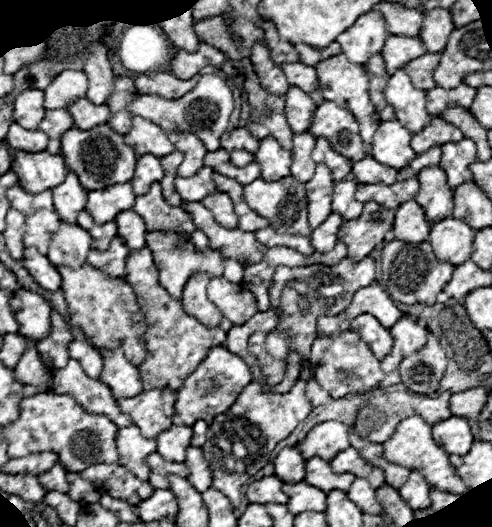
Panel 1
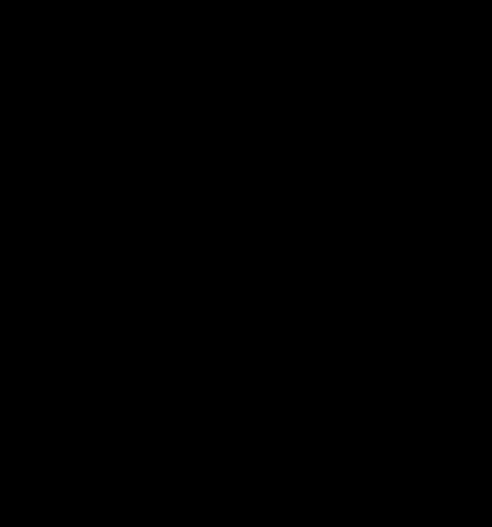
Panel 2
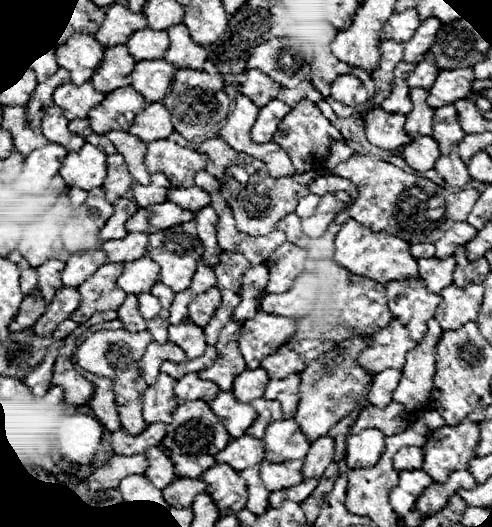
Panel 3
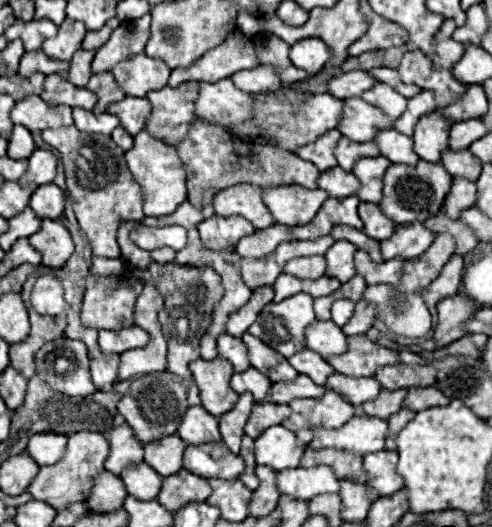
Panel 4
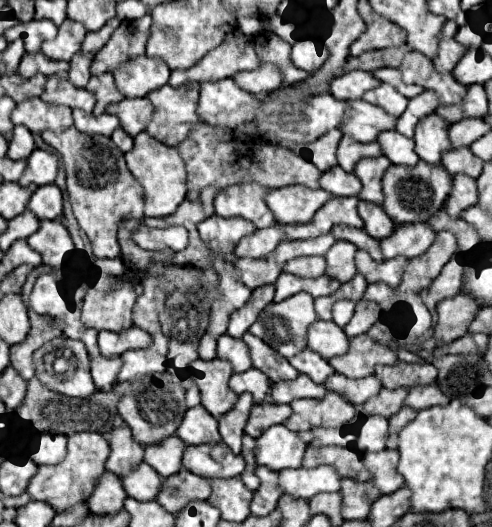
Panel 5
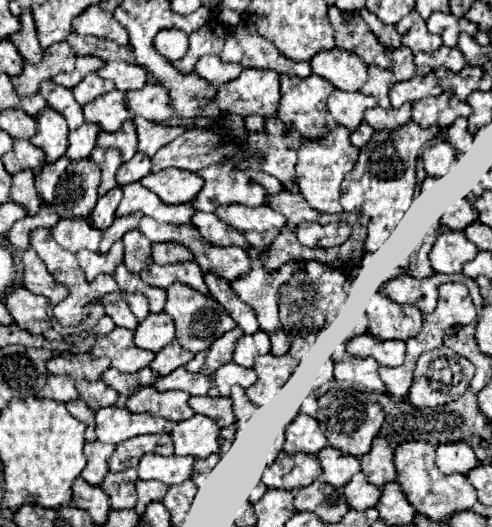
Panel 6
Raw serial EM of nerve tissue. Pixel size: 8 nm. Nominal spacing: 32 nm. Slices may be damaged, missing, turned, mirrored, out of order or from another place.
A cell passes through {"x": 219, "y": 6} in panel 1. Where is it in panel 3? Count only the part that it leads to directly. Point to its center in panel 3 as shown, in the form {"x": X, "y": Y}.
{"x": 11, "y": 389}

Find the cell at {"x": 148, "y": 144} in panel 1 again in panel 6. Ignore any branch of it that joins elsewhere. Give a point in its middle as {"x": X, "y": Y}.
{"x": 74, "y": 235}

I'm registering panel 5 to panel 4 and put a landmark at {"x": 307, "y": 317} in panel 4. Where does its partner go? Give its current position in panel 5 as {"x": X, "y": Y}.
{"x": 307, "y": 317}

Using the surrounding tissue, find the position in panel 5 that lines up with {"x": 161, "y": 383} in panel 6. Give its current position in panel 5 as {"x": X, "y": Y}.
{"x": 321, "y": 390}

